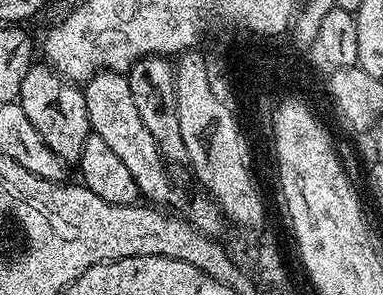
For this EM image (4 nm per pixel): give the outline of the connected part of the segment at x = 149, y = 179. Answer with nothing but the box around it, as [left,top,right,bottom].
[82,71,172,205]

